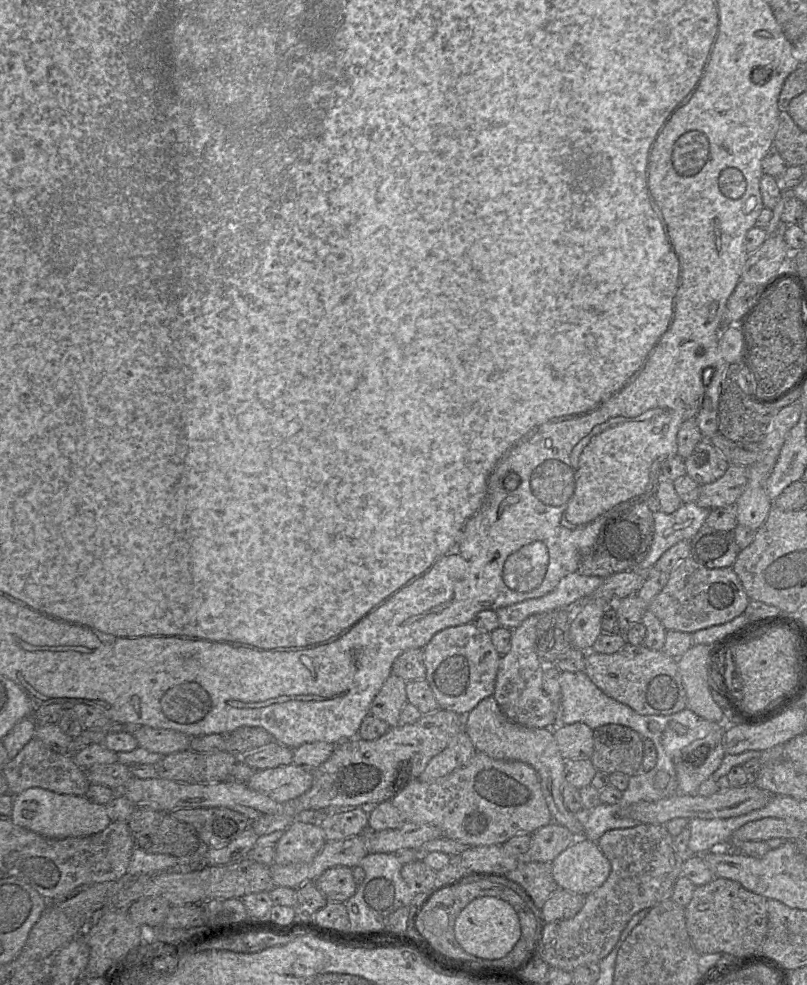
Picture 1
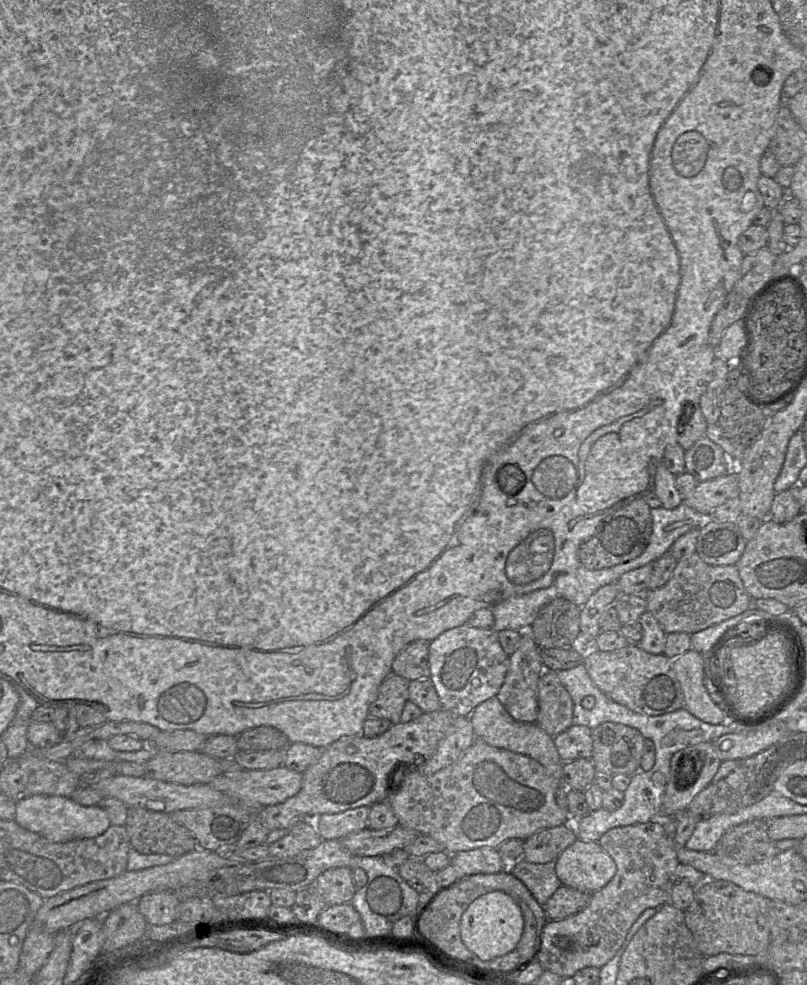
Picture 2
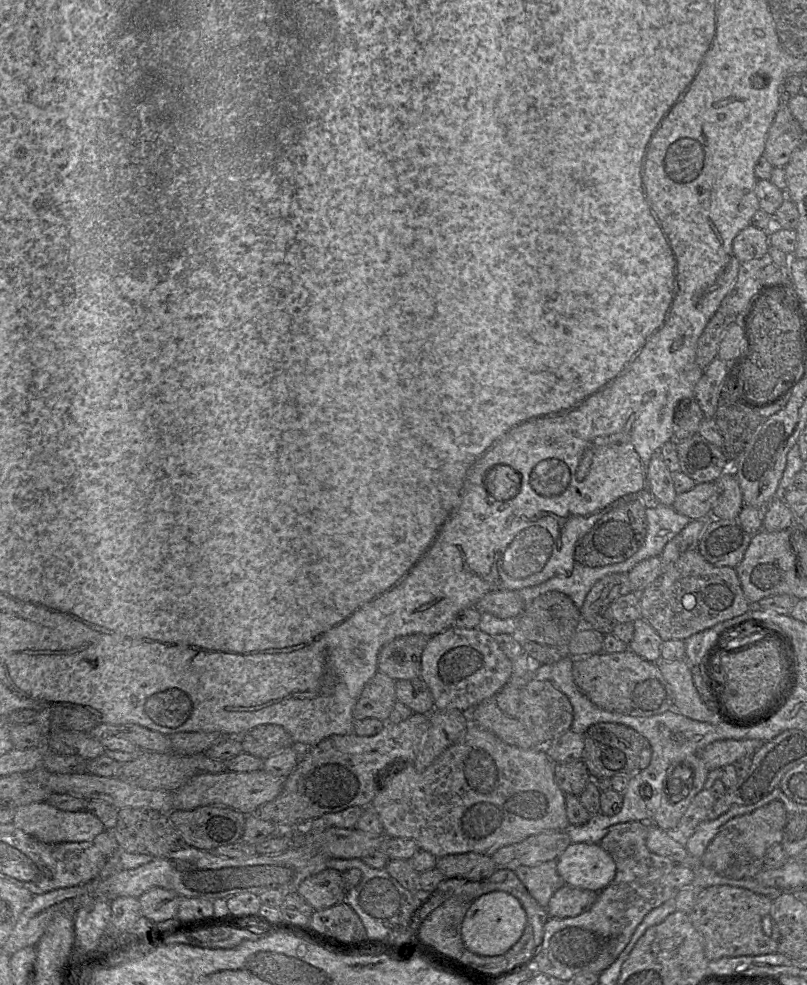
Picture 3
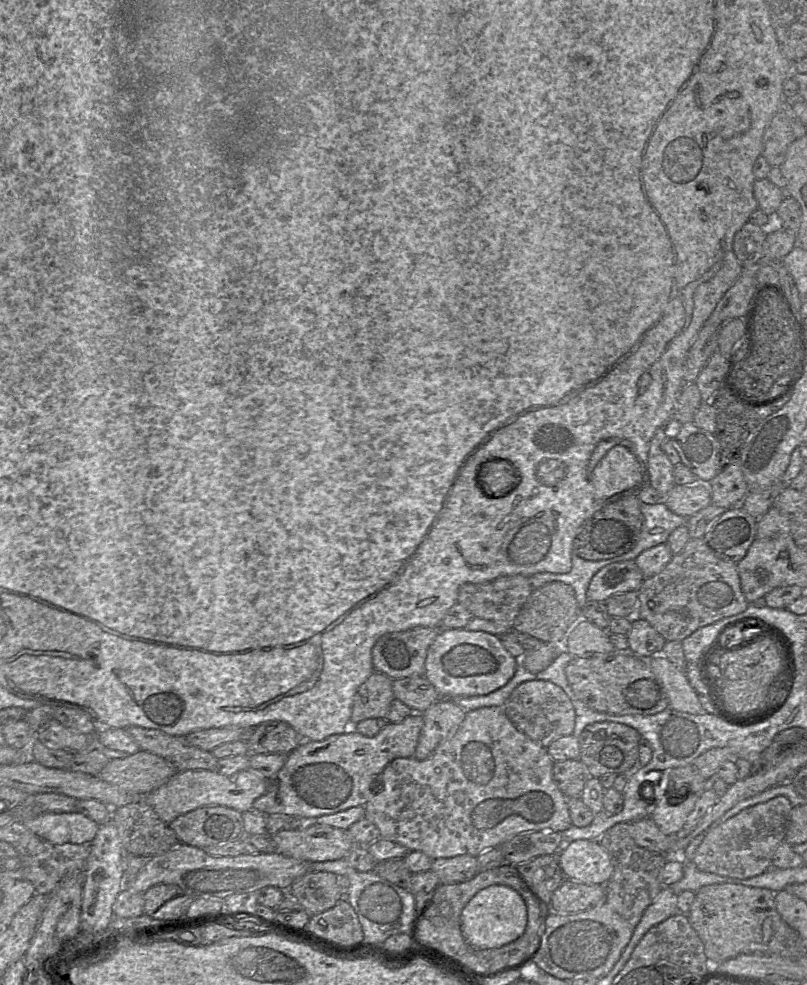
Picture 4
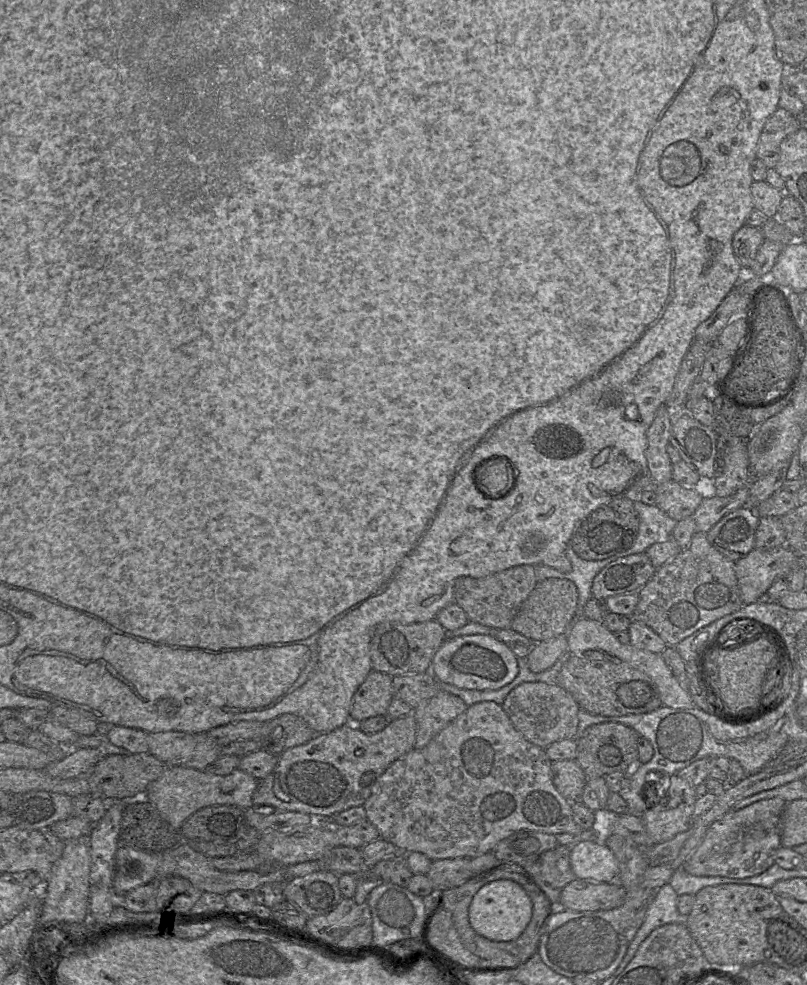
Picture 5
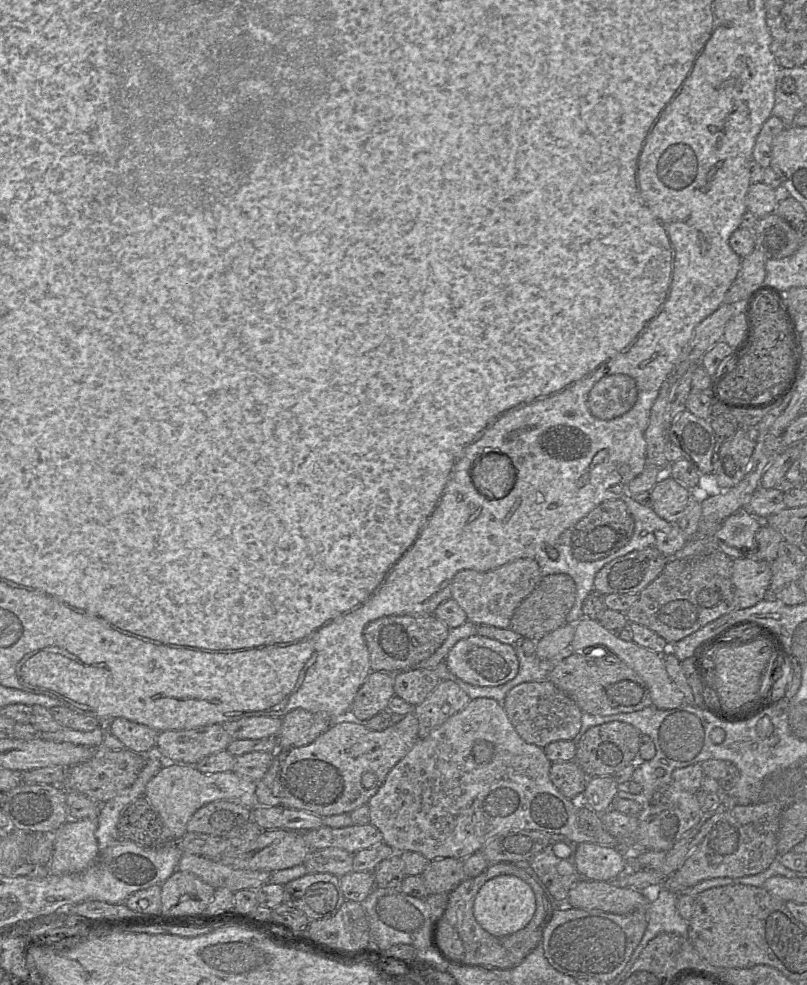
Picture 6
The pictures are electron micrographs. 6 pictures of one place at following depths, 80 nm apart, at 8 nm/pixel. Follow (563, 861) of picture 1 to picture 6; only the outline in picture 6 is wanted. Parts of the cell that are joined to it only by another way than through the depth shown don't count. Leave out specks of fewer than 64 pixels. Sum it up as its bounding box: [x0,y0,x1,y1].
[575,843,626,882]

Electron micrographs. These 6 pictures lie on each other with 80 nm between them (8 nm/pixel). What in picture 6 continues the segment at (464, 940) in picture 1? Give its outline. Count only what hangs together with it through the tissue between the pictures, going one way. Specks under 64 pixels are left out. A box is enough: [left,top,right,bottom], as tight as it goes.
[473,875,536,938]

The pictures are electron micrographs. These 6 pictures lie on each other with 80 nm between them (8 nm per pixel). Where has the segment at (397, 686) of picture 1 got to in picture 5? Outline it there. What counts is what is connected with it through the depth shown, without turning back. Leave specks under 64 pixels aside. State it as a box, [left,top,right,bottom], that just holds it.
[350,670,392,724]

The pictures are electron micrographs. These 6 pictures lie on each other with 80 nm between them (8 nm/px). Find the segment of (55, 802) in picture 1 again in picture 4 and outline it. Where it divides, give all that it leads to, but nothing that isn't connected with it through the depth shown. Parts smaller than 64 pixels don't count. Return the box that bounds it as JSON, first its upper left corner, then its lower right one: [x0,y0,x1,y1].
[20,811,99,844]

